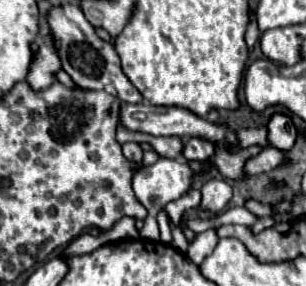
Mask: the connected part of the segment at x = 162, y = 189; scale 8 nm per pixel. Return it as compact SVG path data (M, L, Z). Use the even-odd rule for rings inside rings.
M159 158L153 166L143 166L135 176L133 176L133 190L135 190L135 196L137 200L147 208L149 216L144 220L144 226L139 232L141 238L145 240L151 240L151 242L160 241L160 231L157 224L157 212L173 202L173 200L179 200L183 194L189 192L191 184L193 184L193 170L191 166L185 162L185 160L171 160L171 158Z

